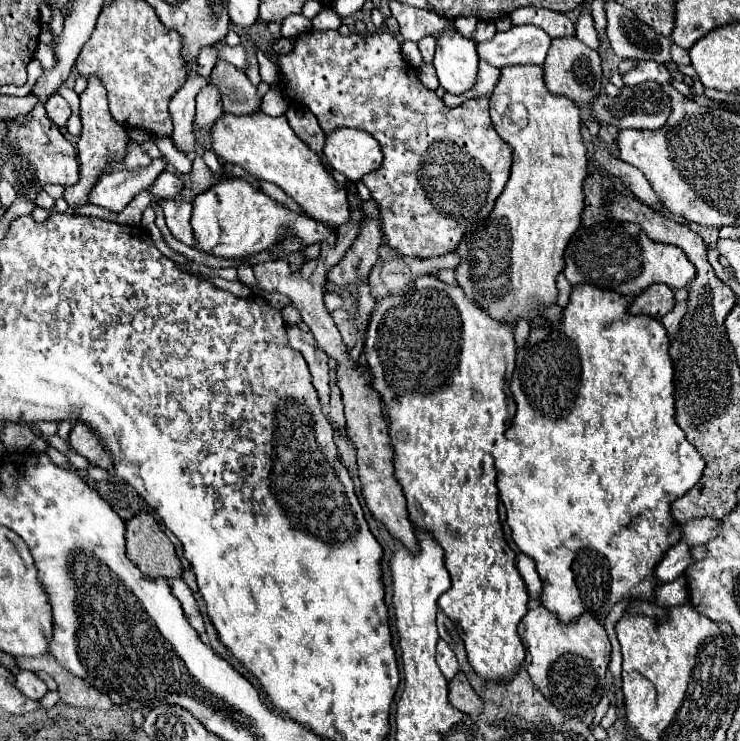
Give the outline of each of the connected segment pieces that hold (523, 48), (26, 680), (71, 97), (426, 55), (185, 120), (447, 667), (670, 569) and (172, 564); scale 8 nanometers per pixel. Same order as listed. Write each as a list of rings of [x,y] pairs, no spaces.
[[[523,25],[511,27],[505,33],[495,33],[493,39],[477,45],[477,53],[479,59],[499,69],[521,63],[543,65],[549,45],[551,37],[545,35],[545,31],[533,25]]]
[[[21,671],[17,675],[17,683],[15,685],[23,695],[27,695],[27,697],[31,697],[35,701],[39,701],[47,693],[45,681],[41,681],[33,671]]]
[[[59,87],[57,93],[61,93],[65,97],[65,101],[69,103],[69,107],[73,109],[73,113],[79,113],[79,95],[75,91],[71,91],[67,87]]]
[[[423,37],[419,41],[419,51],[421,51],[421,57],[423,57],[423,63],[431,63],[433,61],[433,53],[435,53],[435,41],[433,37]]]
[[[191,75],[177,91],[177,97],[171,99],[169,103],[169,113],[173,117],[173,133],[171,141],[177,151],[183,153],[193,153],[197,147],[197,137],[193,131],[193,117],[195,117],[195,95],[205,87],[205,81],[201,75]]]
[[[439,639],[439,643],[437,643],[437,665],[439,665],[441,673],[445,675],[445,679],[453,679],[453,675],[459,671],[455,653],[443,639]]]
[[[679,541],[677,545],[673,545],[663,561],[655,567],[655,575],[661,583],[667,583],[667,581],[675,581],[679,575],[685,573],[685,569],[693,563],[693,557],[691,557],[691,547],[685,543],[685,541]]]
[[[139,511],[127,521],[127,555],[147,577],[181,577],[181,561],[175,555],[175,547],[163,533],[151,513]]]

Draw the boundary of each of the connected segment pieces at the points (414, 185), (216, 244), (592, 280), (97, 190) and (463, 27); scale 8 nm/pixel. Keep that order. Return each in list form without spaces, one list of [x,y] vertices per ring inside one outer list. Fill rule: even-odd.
[[[307,31],[295,43],[289,55],[279,59],[283,75],[283,91],[317,117],[321,129],[331,133],[339,127],[355,127],[371,133],[383,151],[383,163],[361,181],[371,191],[371,197],[381,207],[383,235],[395,251],[407,257],[437,257],[457,249],[467,229],[485,221],[495,199],[501,195],[511,167],[511,151],[495,133],[489,117],[489,97],[469,99],[459,107],[449,109],[443,99],[429,91],[401,55],[401,45],[389,33],[373,33],[359,37],[351,33],[343,37],[339,31]]]
[[[221,179],[217,185],[213,185],[213,191],[217,199],[211,199],[211,189],[207,189],[205,193],[197,195],[193,203],[195,209],[191,217],[191,227],[197,247],[203,253],[223,259],[251,257],[283,239],[283,235],[287,233],[287,225],[291,225],[291,231],[297,233],[305,245],[313,243],[335,245],[335,233],[331,233],[321,221],[289,211],[287,207],[283,207],[263,191],[251,187],[243,179]]]
[[[613,219],[613,221],[593,225],[589,229],[585,229],[585,227],[577,229],[577,233],[573,235],[573,239],[565,251],[565,271],[563,273],[571,285],[593,285],[603,291],[607,287],[607,291],[615,291],[619,295],[639,295],[643,289],[647,289],[653,283],[665,283],[671,289],[685,287],[695,277],[695,267],[679,247],[651,241],[641,231],[641,227]]]
[[[153,159],[151,165],[127,171],[125,167],[117,167],[111,173],[103,173],[99,183],[89,193],[89,203],[105,207],[109,211],[123,211],[133,197],[143,189],[149,189],[153,181],[165,171],[165,161]]]
[[[459,17],[459,19],[455,19],[455,27],[457,27],[465,37],[471,37],[471,33],[475,31],[477,21],[479,21],[479,19],[475,19],[475,17]]]

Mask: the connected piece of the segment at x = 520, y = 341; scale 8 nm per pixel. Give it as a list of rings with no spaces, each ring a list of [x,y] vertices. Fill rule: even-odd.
[[[521,319],[517,325],[515,325],[515,341],[517,341],[517,347],[523,347],[529,339],[529,319]]]

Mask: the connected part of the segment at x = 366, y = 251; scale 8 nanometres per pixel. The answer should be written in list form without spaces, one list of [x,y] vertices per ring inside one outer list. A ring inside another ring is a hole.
[[[367,217],[355,243],[347,251],[347,255],[329,271],[329,281],[335,285],[361,285],[367,283],[367,275],[377,263],[377,249],[383,241],[379,221]]]

